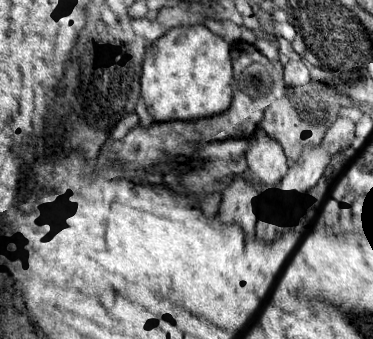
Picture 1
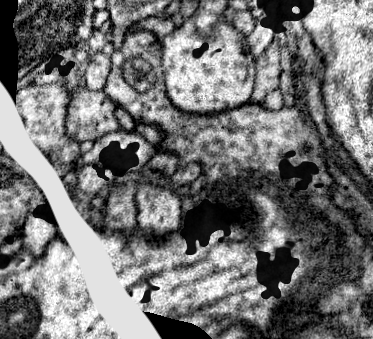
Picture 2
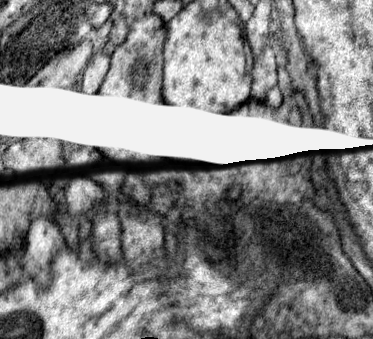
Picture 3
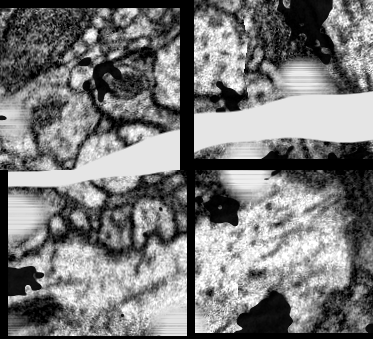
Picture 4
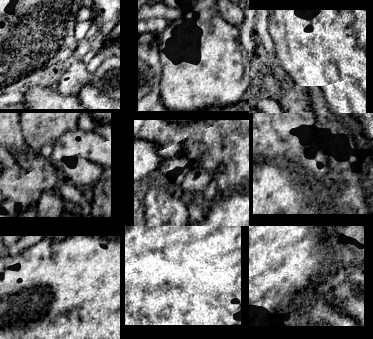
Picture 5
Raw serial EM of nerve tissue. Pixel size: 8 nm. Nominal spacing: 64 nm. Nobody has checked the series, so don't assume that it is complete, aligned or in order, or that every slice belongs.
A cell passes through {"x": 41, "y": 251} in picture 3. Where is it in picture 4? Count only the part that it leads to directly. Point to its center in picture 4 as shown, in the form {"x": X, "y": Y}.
{"x": 58, "y": 226}

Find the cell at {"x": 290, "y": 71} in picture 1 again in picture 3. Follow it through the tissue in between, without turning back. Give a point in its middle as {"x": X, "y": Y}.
{"x": 96, "y": 72}

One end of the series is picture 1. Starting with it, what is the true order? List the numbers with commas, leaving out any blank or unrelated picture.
1, 4, 5, 2, 3

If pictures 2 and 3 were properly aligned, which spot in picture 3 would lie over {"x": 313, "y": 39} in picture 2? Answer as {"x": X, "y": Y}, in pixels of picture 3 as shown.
{"x": 305, "y": 40}

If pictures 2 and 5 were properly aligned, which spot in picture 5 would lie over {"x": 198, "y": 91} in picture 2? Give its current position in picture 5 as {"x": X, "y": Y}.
{"x": 191, "y": 89}

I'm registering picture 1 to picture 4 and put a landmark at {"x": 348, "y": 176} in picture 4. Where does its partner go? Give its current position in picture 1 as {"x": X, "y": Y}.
{"x": 55, "y": 179}

